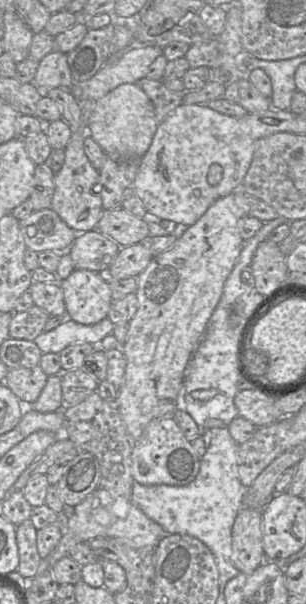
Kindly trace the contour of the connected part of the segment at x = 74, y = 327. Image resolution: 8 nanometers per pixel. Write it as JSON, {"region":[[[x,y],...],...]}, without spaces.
{"region":[[[68,318],[55,329],[42,332],[34,342],[43,354],[60,353],[73,344],[99,345],[107,335],[112,334],[113,328],[114,324],[108,318],[93,325],[83,325]]]}

